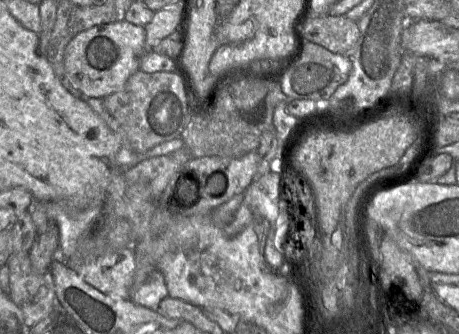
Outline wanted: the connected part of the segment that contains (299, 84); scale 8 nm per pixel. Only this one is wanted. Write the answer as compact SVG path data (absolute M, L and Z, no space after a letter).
M305 40L301 58L279 81L288 99L327 100L348 79L352 63L346 54L330 52L324 47Z

